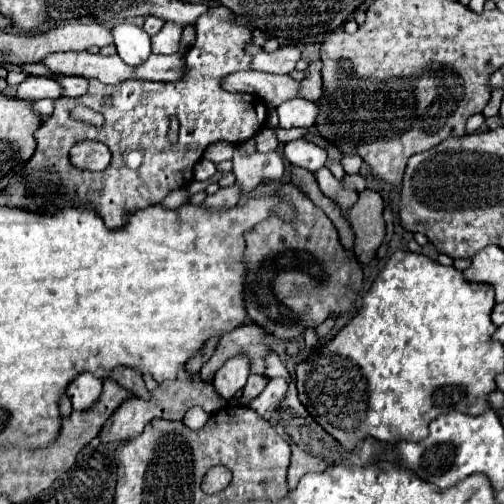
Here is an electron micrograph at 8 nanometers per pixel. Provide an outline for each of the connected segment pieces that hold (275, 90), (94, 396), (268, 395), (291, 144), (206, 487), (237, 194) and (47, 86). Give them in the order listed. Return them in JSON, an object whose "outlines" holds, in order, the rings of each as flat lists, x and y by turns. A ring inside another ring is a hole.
{"outlines":[[[240,71,228,75,222,81,222,87,228,91,244,91,258,95,270,107,278,107,286,99,300,97,300,83,290,75,272,75,262,71]],[[82,373,78,375,70,385,68,385,68,397,72,401,72,409,76,411,84,411,90,409,102,393,102,379,90,375,90,373]],[[270,379,266,389,256,399,252,399,248,405,252,411,256,411,256,415,260,415,260,419,268,421,274,407,278,407,278,403,284,399,286,389,288,389,288,383,284,379]],[[296,139,296,141,288,141,284,145,284,155,292,165,300,165,306,167,308,171,318,171,320,167,324,167,327,161,327,152,314,145,312,141,306,139]],[[212,467,202,481,202,491,206,493,218,493,222,491,232,479,232,473,226,467]],[[234,183,232,187,222,187,218,189,218,193,208,195,204,205,206,207,234,207,238,205,240,197,242,197,242,189,238,187,238,183]],[[28,77,24,83,18,85,18,91,16,91,16,97,20,99,44,99,44,97,50,97,50,99,56,99,56,97,62,97,62,85,52,79,52,77]]]}

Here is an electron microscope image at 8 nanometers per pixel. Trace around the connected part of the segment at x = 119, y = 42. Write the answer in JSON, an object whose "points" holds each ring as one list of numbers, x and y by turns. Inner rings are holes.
{"points":[[132,23,114,27,114,45,122,61,126,61,128,65,140,65,152,55,150,35,146,35,142,27]]}

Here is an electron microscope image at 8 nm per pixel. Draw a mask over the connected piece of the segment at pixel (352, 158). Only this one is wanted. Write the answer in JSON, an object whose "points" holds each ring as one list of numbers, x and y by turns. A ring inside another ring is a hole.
{"points":[[342,155,342,167,348,175,354,175,360,171,360,165,362,165,362,159,358,155]]}

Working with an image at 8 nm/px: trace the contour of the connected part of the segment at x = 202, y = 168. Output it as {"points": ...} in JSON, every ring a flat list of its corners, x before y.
{"points":[[202,159,196,167,194,167,194,179,196,181,208,181,212,175,216,173,216,165,212,161]]}

